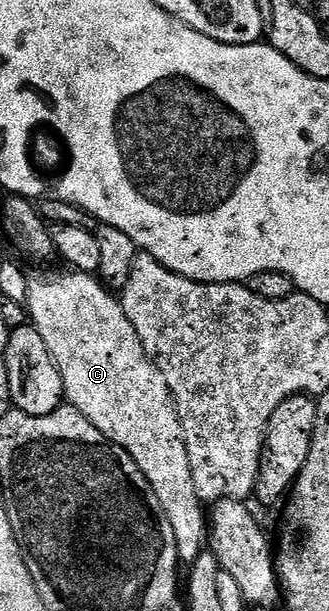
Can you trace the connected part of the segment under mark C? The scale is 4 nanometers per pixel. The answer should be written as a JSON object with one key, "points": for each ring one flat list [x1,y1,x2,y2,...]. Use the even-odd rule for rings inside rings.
{"points":[[74,271,63,272,67,273,59,273,56,277,43,277,40,281,32,280,27,286,26,307,30,324,34,325,36,331,41,335,41,339,45,339,45,347,49,347,49,355,53,355,53,363,57,363,57,371,61,371,63,396,66,404,71,405,77,411,81,411,81,415,85,415,85,419,89,419,89,423,93,423,93,427,97,427,97,431,101,431,101,435,105,435,105,439,117,443,119,448,124,449,131,456,133,463,137,463,137,467,141,467,145,479,149,479,149,487,153,487,157,499,161,499,161,507,165,511,165,515,169,515,169,524,173,527,173,537,177,539,180,562,190,563,196,561,200,553,204,552,205,542,209,537,209,521,205,516,204,502,200,501,199,492,193,483,193,471,189,467,189,451,185,443,185,431,181,427,181,419,173,395,169,391,169,383,165,383,165,375,161,375,161,371,156,367,155,362,148,357,145,347,133,327,133,323,129,323,129,319,125,315,120,298,108,289,99,280,98,276]]}

